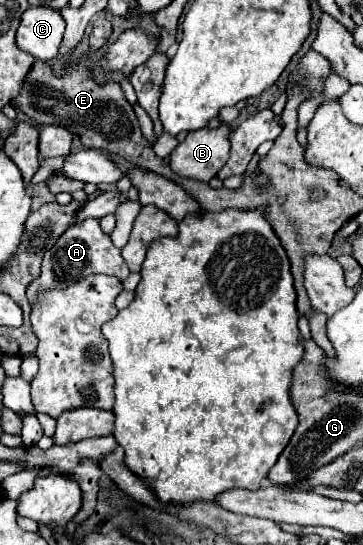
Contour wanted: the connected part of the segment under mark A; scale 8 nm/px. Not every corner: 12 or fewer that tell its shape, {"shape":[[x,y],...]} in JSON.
{"shape":[[85,219],[45,253],[27,287],[33,307],[45,289],[87,275],[129,275],[121,251]]}

